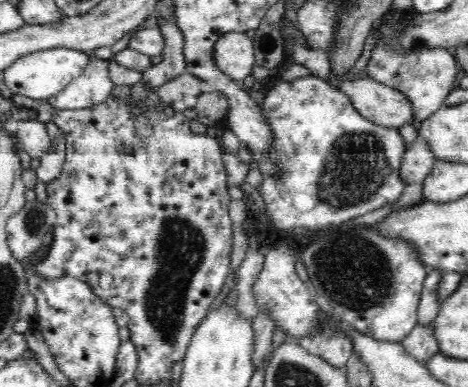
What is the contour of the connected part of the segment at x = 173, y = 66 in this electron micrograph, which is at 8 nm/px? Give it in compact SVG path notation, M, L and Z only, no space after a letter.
M170 18L156 20L159 31L166 41L166 48L161 52L162 61L156 65L150 65L145 68L144 82L148 82L150 90L156 90L158 87L176 79L178 75L185 72L186 59L183 55L185 39L177 23L171 22Z

